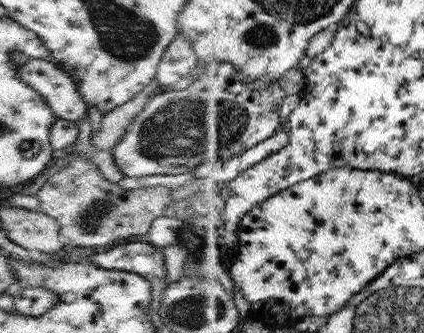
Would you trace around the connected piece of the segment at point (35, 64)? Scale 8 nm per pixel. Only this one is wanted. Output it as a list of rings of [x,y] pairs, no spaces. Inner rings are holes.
[[[30,57],[26,64],[19,66],[18,74],[27,85],[45,99],[57,118],[78,124],[88,115],[88,105],[79,95],[78,85],[55,62]]]

